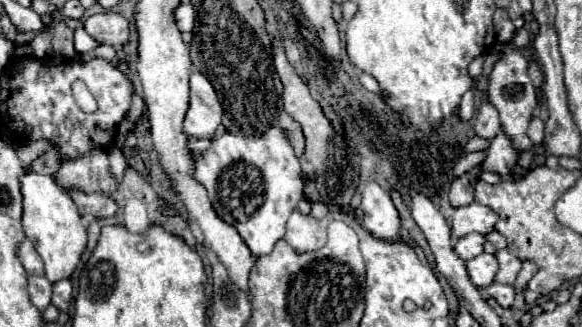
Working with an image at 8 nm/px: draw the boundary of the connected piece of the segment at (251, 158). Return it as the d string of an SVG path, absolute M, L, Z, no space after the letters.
M273 126L267 130L263 136L233 136L233 134L223 134L219 140L215 140L209 150L205 150L197 160L195 160L195 180L205 186L207 196L211 200L213 210L221 220L231 224L251 254L255 258L265 256L273 250L275 242L285 236L285 222L295 210L297 202L303 198L303 172L297 156L293 154L293 148L285 136L285 132L279 126Z

